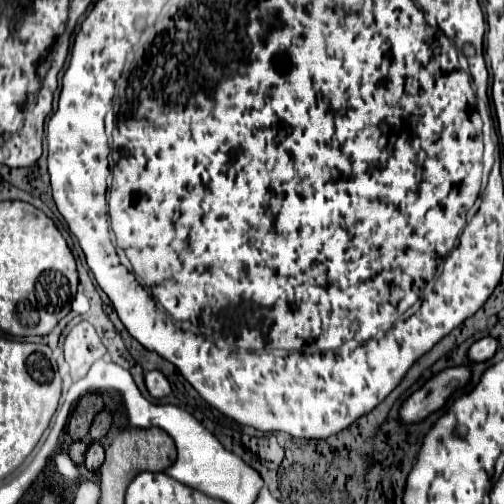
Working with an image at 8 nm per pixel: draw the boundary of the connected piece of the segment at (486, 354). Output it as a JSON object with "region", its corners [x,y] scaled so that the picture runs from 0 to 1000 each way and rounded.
{"region":[[[962,669],[962,673],[950,673],[935,685],[935,692],[927,696],[927,708],[931,708],[931,716],[950,720],[950,716],[974,712],[982,704],[982,696],[986,696],[986,677],[974,669]]]}

